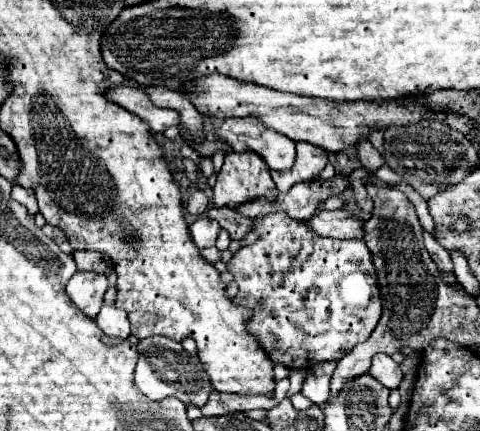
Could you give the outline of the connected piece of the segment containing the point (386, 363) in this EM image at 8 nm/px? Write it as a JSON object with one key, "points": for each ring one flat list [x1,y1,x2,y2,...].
{"points":[[375,355,371,361,371,369,369,369,371,377,375,377,381,385,385,385,387,389,397,389,399,383,403,381,403,373,399,369,399,365,389,357,389,355]]}

